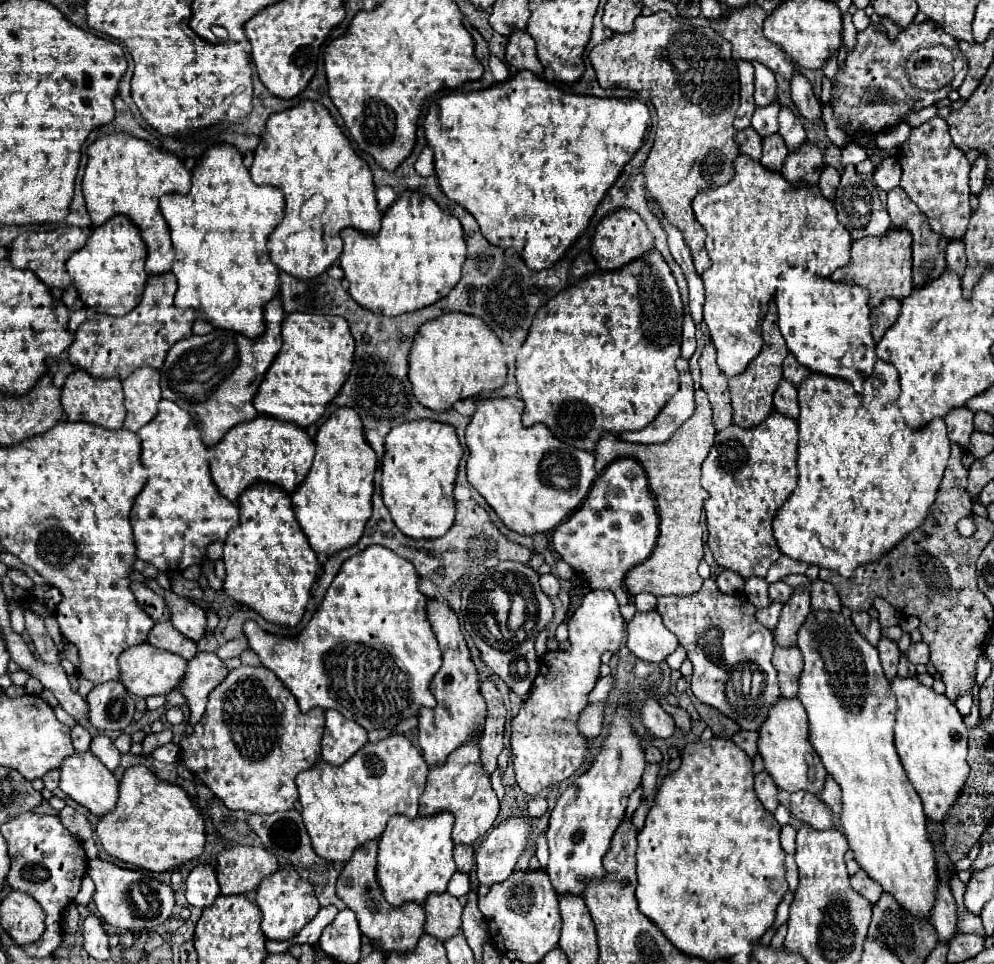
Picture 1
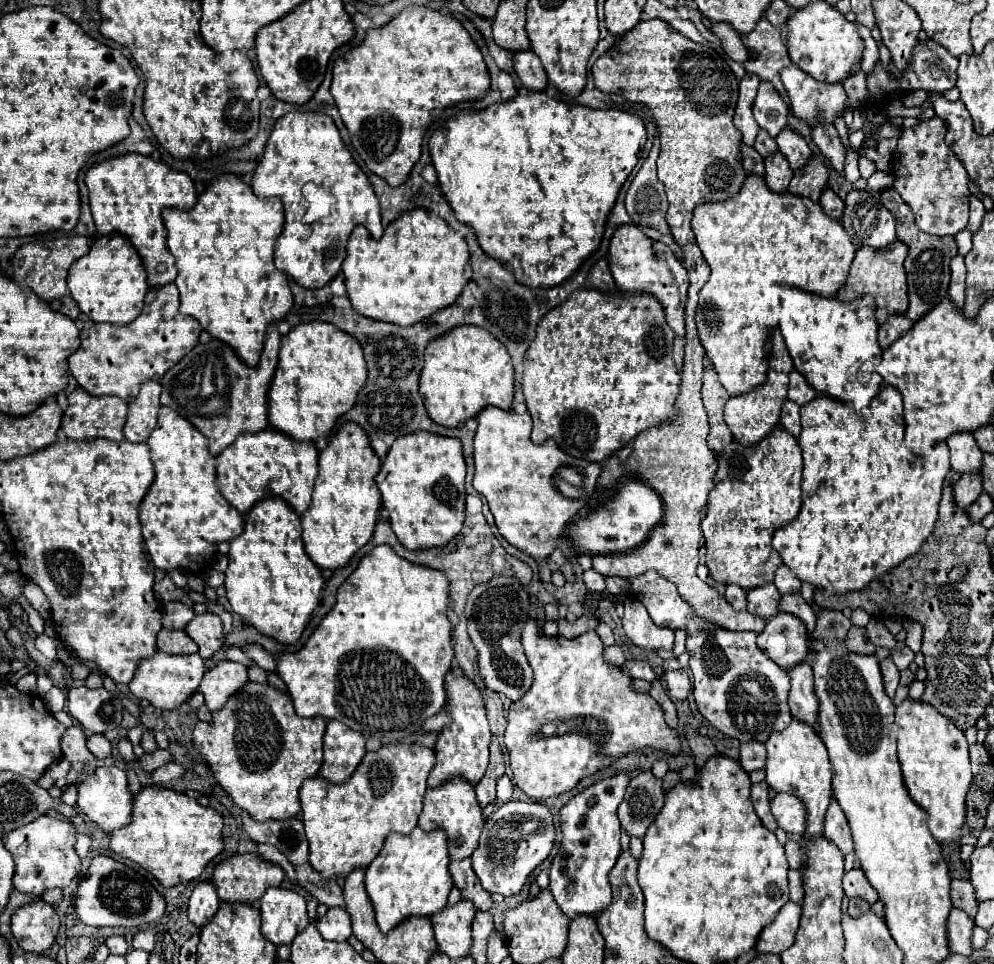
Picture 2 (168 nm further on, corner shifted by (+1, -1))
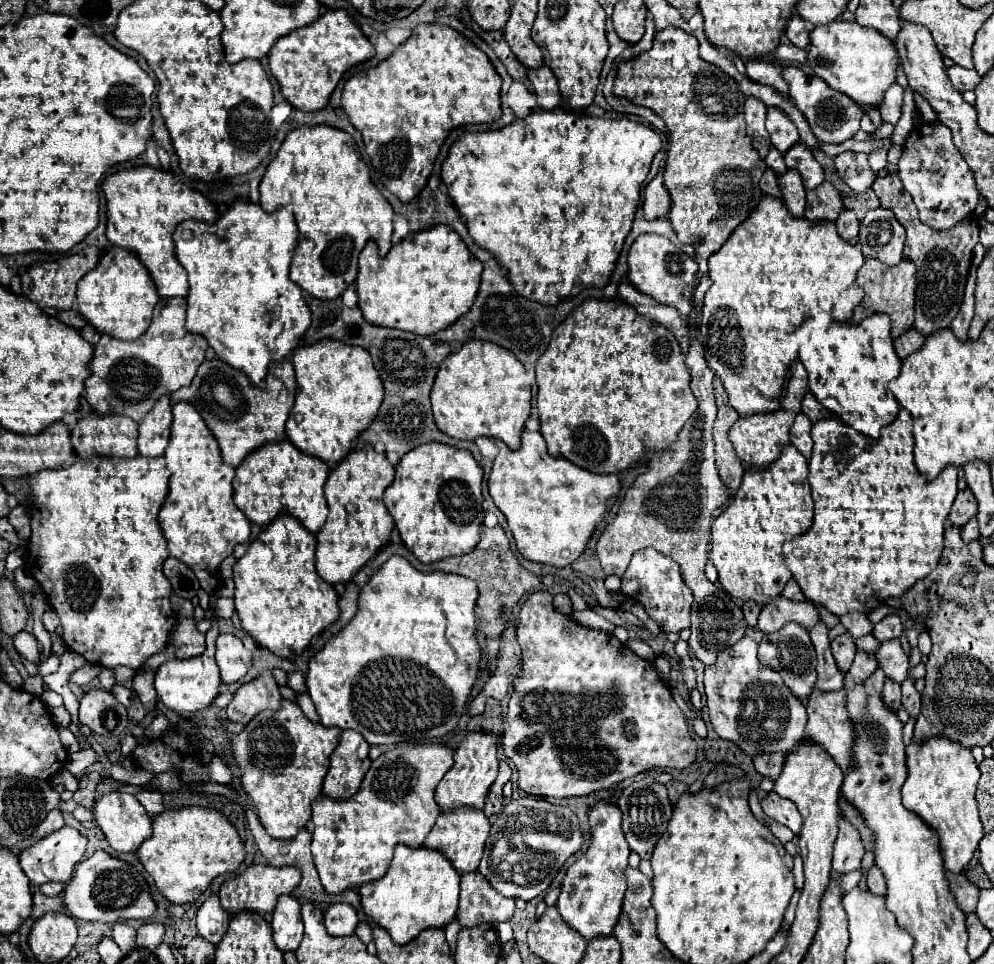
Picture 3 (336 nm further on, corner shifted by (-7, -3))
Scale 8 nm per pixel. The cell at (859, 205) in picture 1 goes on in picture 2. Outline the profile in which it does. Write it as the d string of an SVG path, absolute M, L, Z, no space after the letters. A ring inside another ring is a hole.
M853 190L845 198L845 214L841 226L851 236L851 242L871 248L887 248L895 238L895 218L875 194Z

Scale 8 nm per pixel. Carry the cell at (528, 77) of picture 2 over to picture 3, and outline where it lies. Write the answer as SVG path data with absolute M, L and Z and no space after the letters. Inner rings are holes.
M547 66L529 68L527 72L529 82L533 84L533 92L537 96L537 106L551 110L561 104L561 94L557 92L557 78Z

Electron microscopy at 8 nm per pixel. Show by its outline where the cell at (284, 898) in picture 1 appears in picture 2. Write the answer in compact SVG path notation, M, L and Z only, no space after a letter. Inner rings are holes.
M269 888L261 898L261 932L275 946L289 944L309 924L307 902L291 888Z

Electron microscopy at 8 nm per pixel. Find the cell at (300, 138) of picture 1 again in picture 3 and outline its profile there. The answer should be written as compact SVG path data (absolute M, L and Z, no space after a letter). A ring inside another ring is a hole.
M319 124L299 126L297 130L289 132L277 156L267 166L267 172L259 184L259 192L259 205L266 212L274 212L287 204L293 206L295 222L299 228L299 246L291 260L289 278L315 298L333 300L343 294L343 290L357 276L357 256L367 240L377 242L381 256L385 256L391 248L393 208L385 200L385 196L373 186L369 168L355 150L355 140L339 128Z

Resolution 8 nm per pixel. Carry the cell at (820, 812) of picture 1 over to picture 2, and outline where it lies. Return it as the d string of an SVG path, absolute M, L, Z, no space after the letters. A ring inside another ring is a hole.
M777 794L771 800L771 814L775 816L779 828L787 834L805 832L805 806L799 798L793 798L791 794Z

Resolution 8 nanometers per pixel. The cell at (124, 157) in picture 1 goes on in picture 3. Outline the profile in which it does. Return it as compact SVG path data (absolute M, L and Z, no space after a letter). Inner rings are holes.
M153 166L123 168L107 176L101 184L107 198L107 238L111 244L133 250L149 270L161 298L187 296L187 272L175 258L175 244L171 234L175 226L187 218L201 222L215 222L215 206L197 190L179 182L167 170Z

